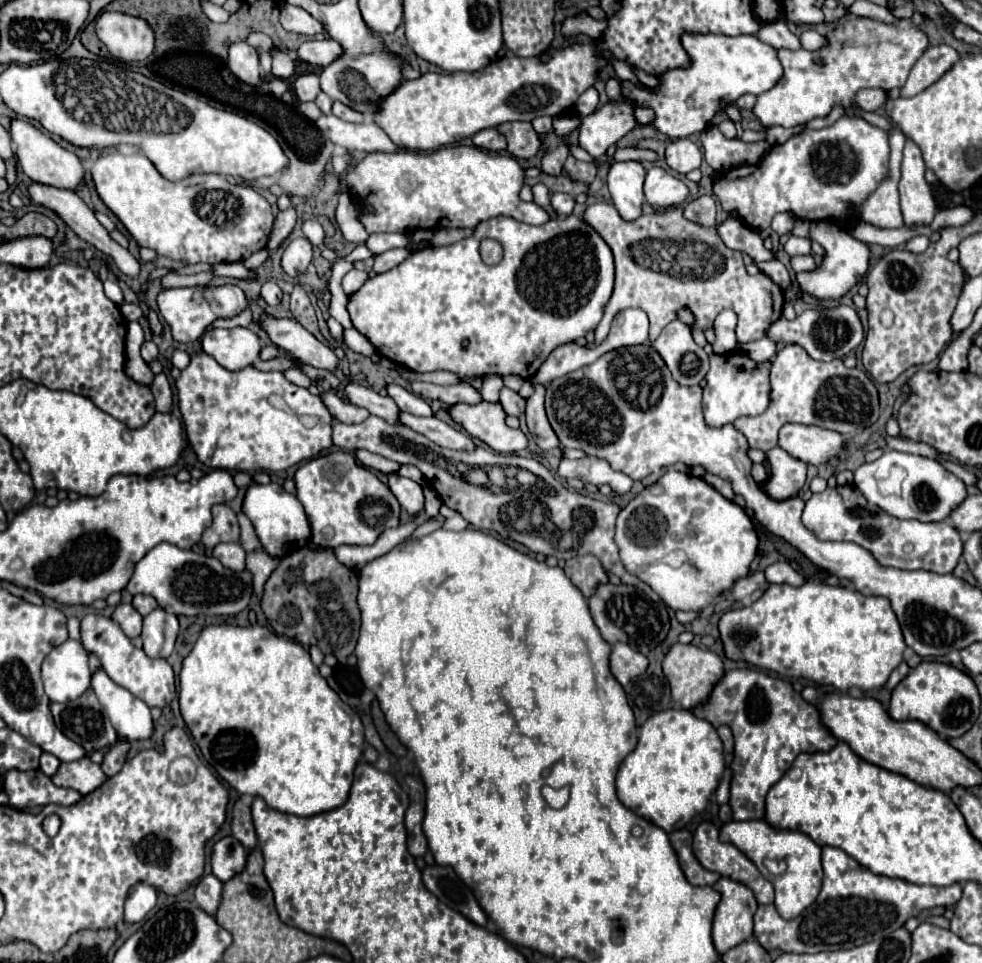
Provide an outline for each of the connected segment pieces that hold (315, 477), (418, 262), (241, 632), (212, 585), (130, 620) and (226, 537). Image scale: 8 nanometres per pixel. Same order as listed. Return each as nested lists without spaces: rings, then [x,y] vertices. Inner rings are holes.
[[[334,451],[314,457],[298,467],[294,483],[312,527],[312,543],[320,547],[372,545],[384,529],[400,523],[400,505],[390,487],[374,471],[360,467],[354,453]]]
[[[568,215],[564,219],[550,219],[548,223],[544,225],[528,225],[528,223],[522,223],[522,221],[516,221],[512,217],[492,217],[492,219],[486,219],[486,221],[480,221],[476,225],[476,229],[472,231],[470,237],[458,241],[458,243],[452,243],[452,245],[446,245],[446,247],[424,247],[424,249],[418,249],[418,251],[412,251],[398,267],[386,271],[386,273],[380,273],[372,279],[368,279],[362,289],[358,289],[354,295],[350,295],[348,299],[348,313],[350,313],[350,319],[354,323],[354,327],[366,335],[370,339],[370,343],[376,347],[376,351],[388,359],[392,359],[394,363],[398,365],[404,365],[416,373],[428,373],[428,371],[438,371],[438,369],[444,369],[444,371],[452,371],[460,377],[486,377],[486,375],[518,375],[518,377],[524,377],[524,379],[530,379],[538,369],[540,365],[546,361],[546,357],[558,347],[558,345],[564,345],[564,343],[570,343],[578,337],[584,337],[588,331],[594,331],[594,327],[600,323],[602,319],[602,313],[604,313],[604,307],[612,295],[612,287],[614,287],[614,257],[612,257],[612,251],[610,247],[604,243],[604,239],[584,221],[580,219],[578,215]],[[484,237],[490,237],[490,239],[496,239],[502,249],[504,249],[504,257],[498,265],[486,265],[482,263],[480,259],[480,241]],[[468,339],[470,345],[468,349],[462,349],[462,341]]]
[[[254,623],[250,627],[210,625],[200,633],[194,649],[184,657],[178,681],[180,681],[180,691],[178,691],[180,713],[182,713],[182,719],[184,719],[186,727],[190,729],[190,733],[192,733],[194,741],[198,743],[204,759],[208,761],[208,765],[214,767],[218,771],[218,775],[224,781],[228,781],[238,793],[252,795],[252,797],[260,795],[272,809],[276,809],[280,813],[298,815],[298,817],[318,815],[318,813],[340,807],[340,803],[346,803],[348,791],[350,791],[350,785],[352,785],[354,767],[356,767],[356,763],[358,763],[358,759],[362,757],[362,751],[364,751],[364,727],[362,727],[360,717],[336,695],[336,691],[330,689],[326,679],[320,675],[318,667],[310,661],[308,649],[304,649],[300,643],[288,641],[288,639],[276,635],[274,631],[270,631],[268,627],[262,627],[258,623]]]
[[[160,543],[136,565],[136,571],[126,587],[132,595],[144,593],[152,595],[158,605],[172,615],[236,615],[248,607],[252,589],[252,573],[232,571],[224,567],[218,559],[208,555],[198,555],[194,551],[180,549],[172,543]]]
[[[120,603],[112,615],[112,619],[122,627],[126,637],[134,639],[142,631],[142,615],[130,605],[130,603]]]
[[[214,505],[212,517],[214,517],[214,523],[202,535],[202,543],[208,549],[224,541],[240,541],[238,519],[236,519],[236,513],[228,505]]]

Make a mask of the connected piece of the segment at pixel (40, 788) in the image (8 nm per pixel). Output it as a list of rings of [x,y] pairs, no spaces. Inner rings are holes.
[[[8,771],[4,773],[4,793],[10,799],[10,807],[18,811],[36,807],[36,805],[72,805],[80,795],[72,789],[56,787],[46,775],[36,771]]]

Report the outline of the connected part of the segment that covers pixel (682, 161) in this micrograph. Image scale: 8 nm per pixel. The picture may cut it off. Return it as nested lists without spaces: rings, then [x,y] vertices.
[[[688,137],[674,139],[666,147],[666,163],[678,171],[678,173],[688,173],[692,169],[698,169],[702,163],[702,153],[696,143],[692,143]]]

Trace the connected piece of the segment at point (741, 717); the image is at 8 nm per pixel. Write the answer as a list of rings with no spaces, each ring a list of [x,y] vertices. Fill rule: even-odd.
[[[756,669],[728,671],[712,691],[710,703],[692,711],[714,727],[728,725],[734,733],[734,759],[730,763],[730,807],[734,821],[764,819],[768,789],[790,769],[800,753],[830,751],[838,741],[822,725],[818,709],[804,701],[784,679]]]

